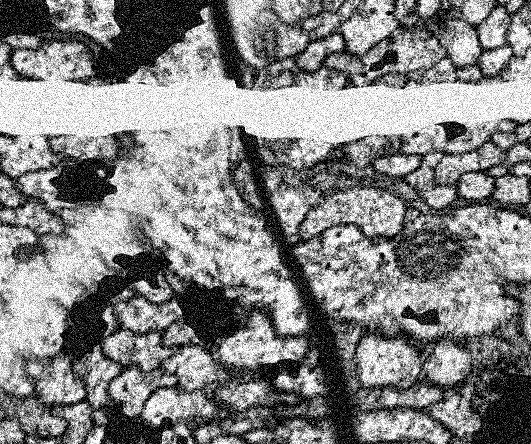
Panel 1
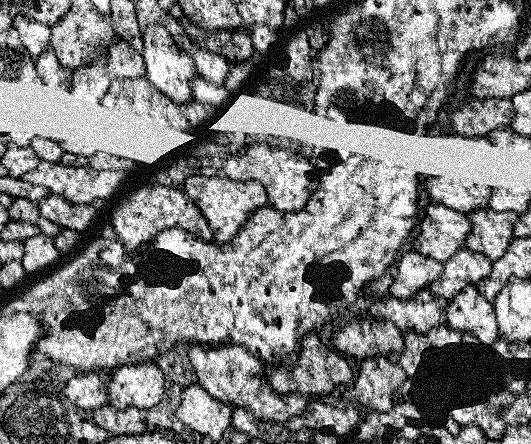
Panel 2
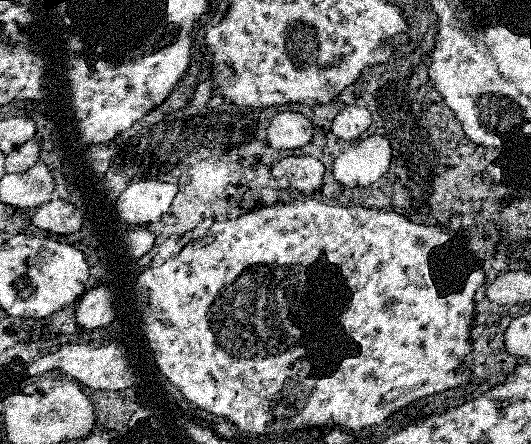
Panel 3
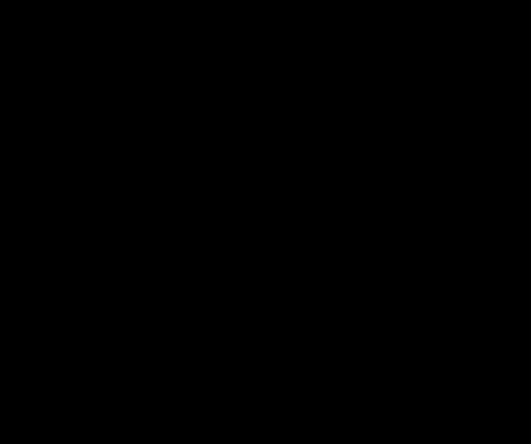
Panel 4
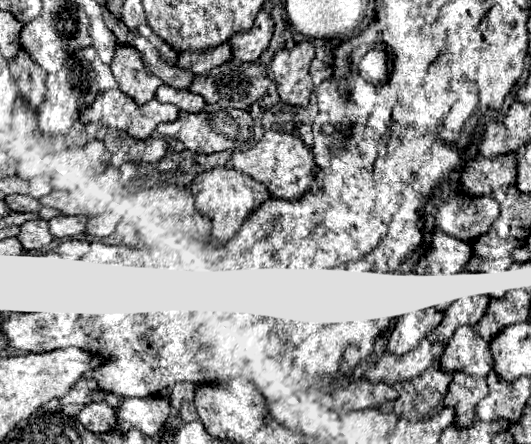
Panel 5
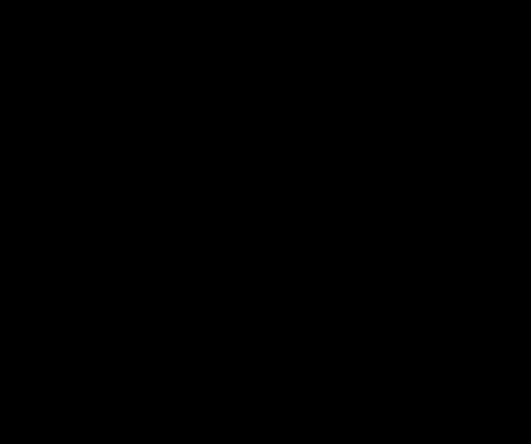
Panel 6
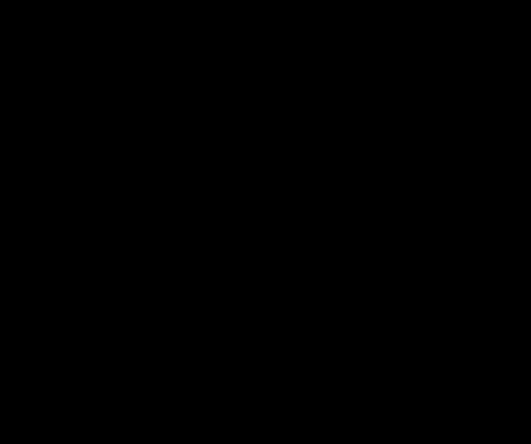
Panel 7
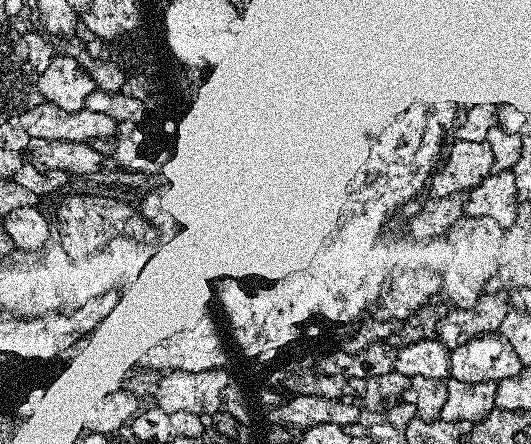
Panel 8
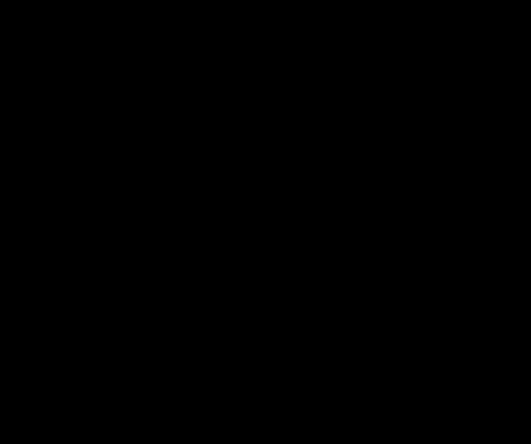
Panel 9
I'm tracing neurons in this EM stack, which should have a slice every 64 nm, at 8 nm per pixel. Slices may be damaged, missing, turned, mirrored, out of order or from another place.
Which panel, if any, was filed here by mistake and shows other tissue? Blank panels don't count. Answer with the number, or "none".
3

